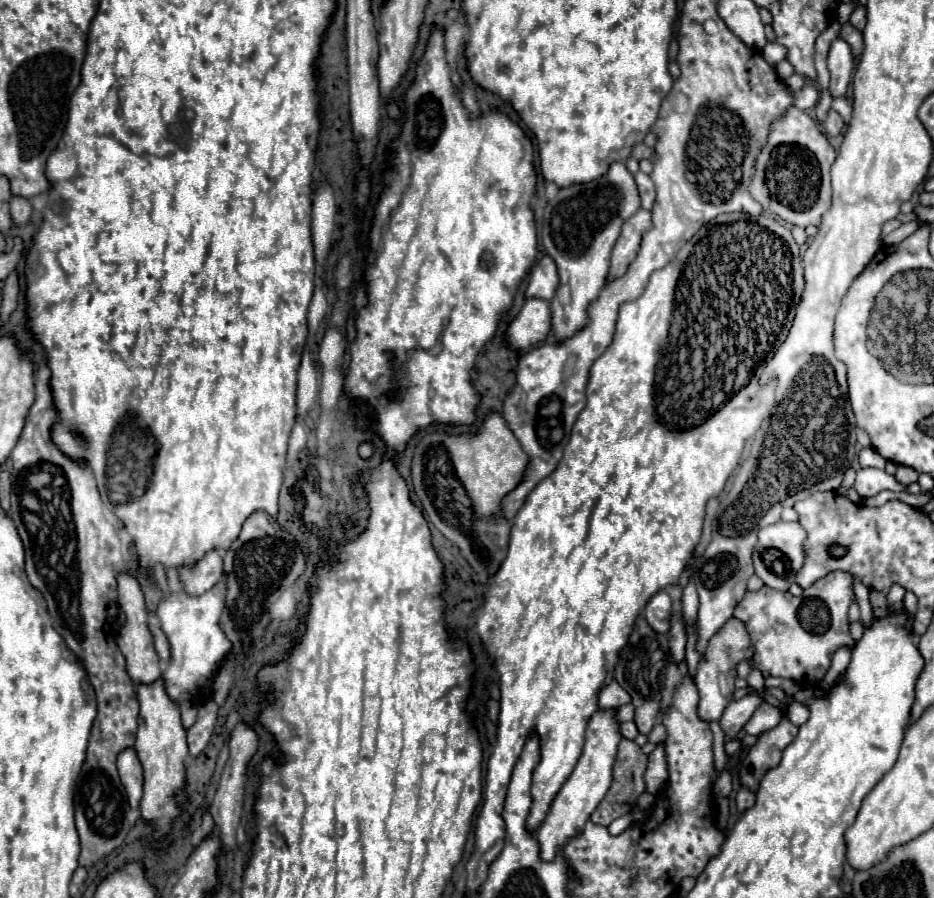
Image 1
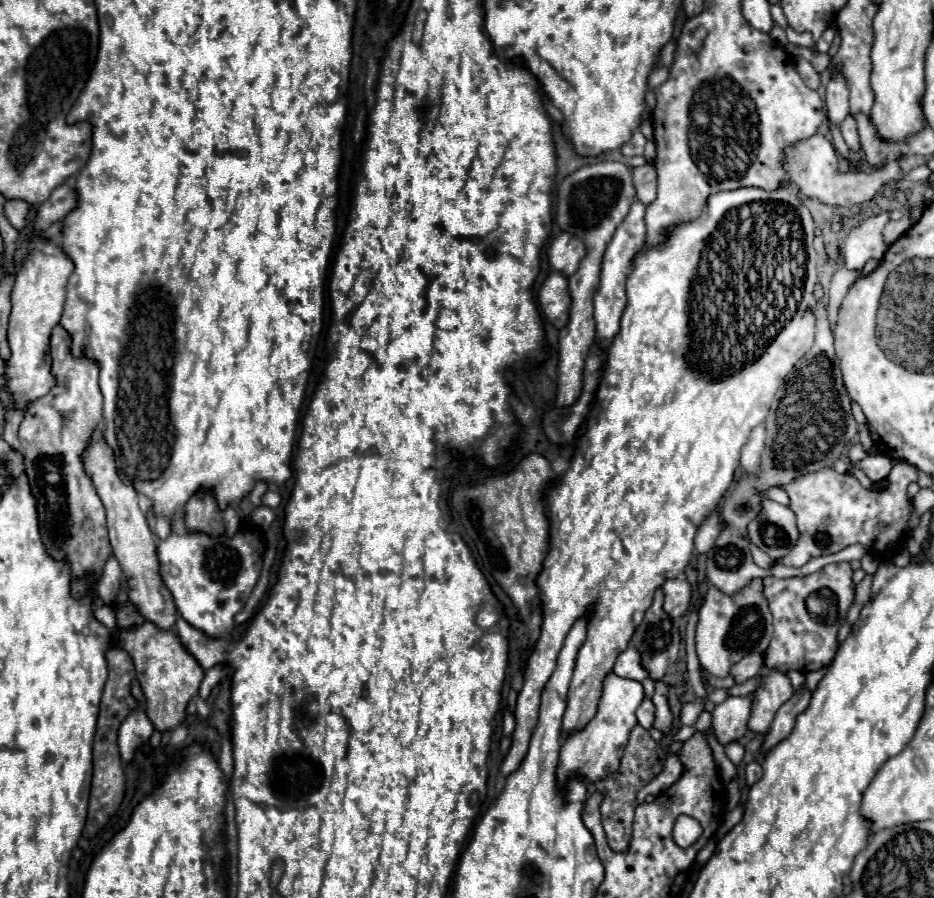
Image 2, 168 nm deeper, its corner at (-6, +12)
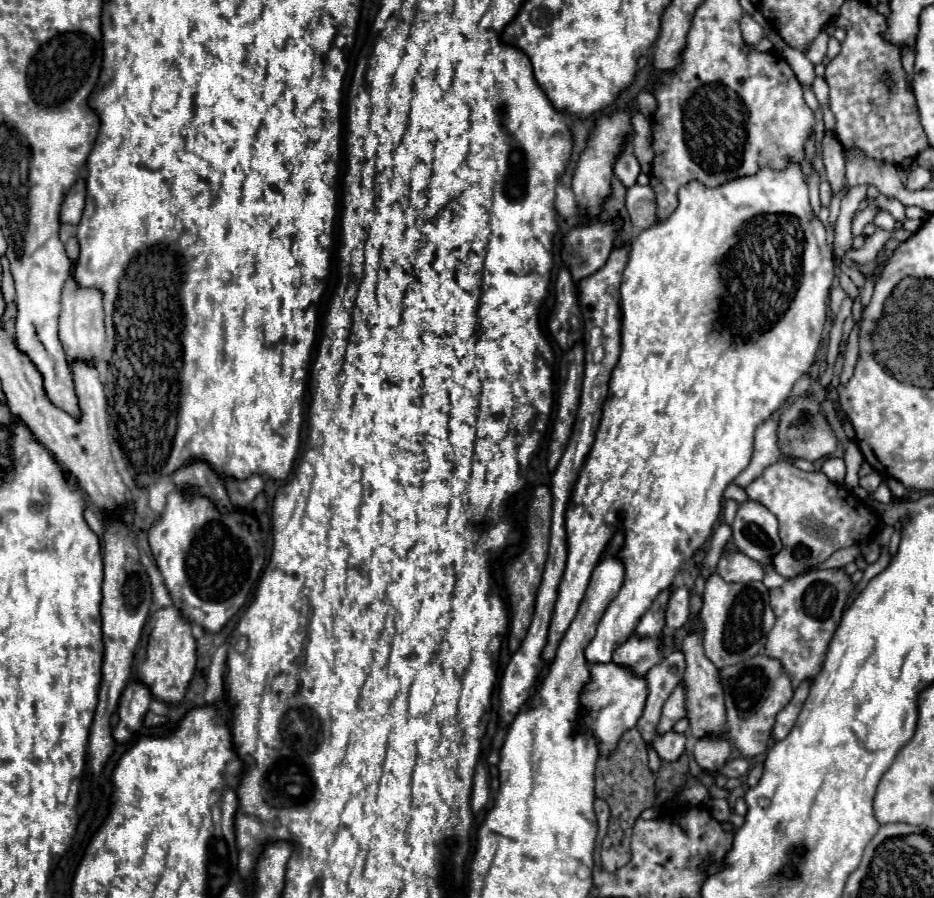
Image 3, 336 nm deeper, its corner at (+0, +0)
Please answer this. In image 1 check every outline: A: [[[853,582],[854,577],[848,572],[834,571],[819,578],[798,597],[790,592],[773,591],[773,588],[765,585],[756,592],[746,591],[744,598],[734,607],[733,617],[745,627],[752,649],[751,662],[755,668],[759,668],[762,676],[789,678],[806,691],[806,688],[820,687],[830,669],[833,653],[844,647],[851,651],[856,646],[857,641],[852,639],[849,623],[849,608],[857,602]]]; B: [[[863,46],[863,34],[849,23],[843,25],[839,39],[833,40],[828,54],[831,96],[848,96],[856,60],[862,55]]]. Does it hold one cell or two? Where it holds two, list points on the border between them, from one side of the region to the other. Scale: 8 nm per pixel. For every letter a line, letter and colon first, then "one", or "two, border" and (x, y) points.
A: one
B: two, border (839, 39), (842, 38), (849, 45), (856, 58)

